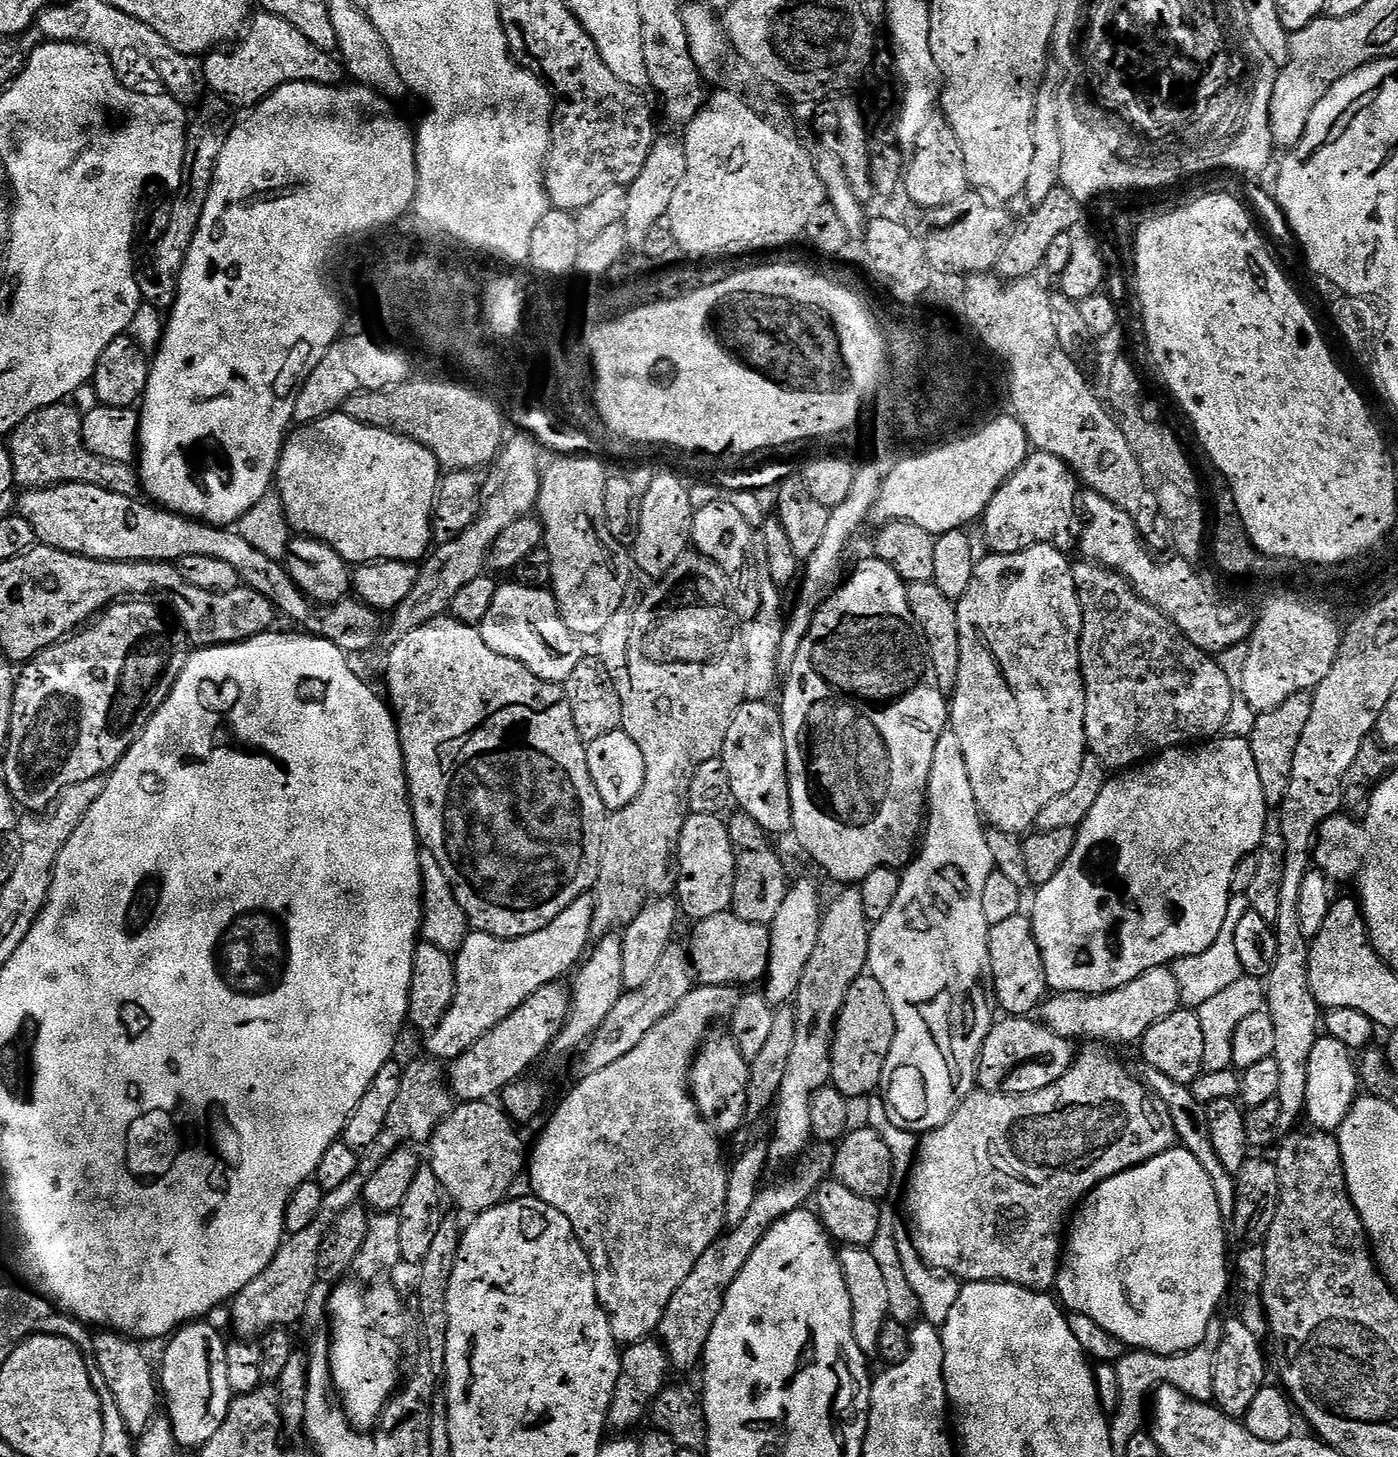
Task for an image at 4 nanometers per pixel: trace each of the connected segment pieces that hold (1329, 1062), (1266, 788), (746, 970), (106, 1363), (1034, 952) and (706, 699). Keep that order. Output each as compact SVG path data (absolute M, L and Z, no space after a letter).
M1323 1035L1317 1037L1307 1062L1306 1116L1316 1123L1320 1130L1336 1130L1351 1117L1353 1105L1361 1091L1362 1081L1358 1075L1358 1066L1352 1060L1352 1050L1340 1040Z
M1309 691L1291 695L1280 707L1275 710L1259 713L1256 717L1253 732L1248 737L1254 762L1258 767L1258 776L1262 781L1264 800L1269 807L1278 808L1284 801L1286 790L1292 781L1293 758L1297 750L1298 740L1306 728L1310 718L1313 698Z
M729 910L723 912L722 914L714 914L714 918L706 918L705 920L699 921L695 925L696 928L692 932L692 944L690 943L690 959L695 972L698 977L699 983L704 986L711 986L714 988L723 988L725 986L741 986L740 984L748 984L744 986L752 986L752 984L757 980L757 982L763 981L768 975L768 959L770 958L770 934L768 933L768 928L763 924L755 924L754 922L742 922L742 918L738 918L736 913Z
M100 1330L93 1335L92 1341L94 1354L98 1354L98 1366L102 1366L102 1375L110 1385L110 1390L114 1390L114 1402L118 1402L122 1422L126 1422L129 1434L137 1438L143 1434L158 1412L157 1369L148 1361L147 1354L139 1348L141 1345L135 1339L111 1330Z
M1021 914L1006 918L988 929L988 953L992 967L992 986L998 1008L1008 1016L1031 1017L1043 1005L1050 989L1046 978L1046 966L1034 938L1032 917Z
M689 550L655 582L648 582L645 588L629 587L622 598L622 606L618 606L614 618L606 622L606 630L599 634L600 661L610 670L610 678L614 678L614 686L618 686L622 698L621 729L644 755L644 781L634 802L609 815L594 885L593 933L608 934L627 926L648 901L673 891L676 847L684 820L690 815L690 778L694 778L694 770L698 770L702 762L710 762L721 755L730 724L747 701L744 633L742 624L732 617L724 601L728 596L728 580L724 576L727 576L725 569L720 565Z

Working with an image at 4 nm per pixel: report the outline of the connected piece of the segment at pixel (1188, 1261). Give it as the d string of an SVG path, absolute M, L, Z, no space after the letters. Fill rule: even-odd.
M1173 1146L1168 1151L1150 1158L1144 1164L1134 1166L1122 1174L1114 1174L1114 1178L1106 1178L1106 1182L1099 1184L1093 1192L1084 1197L1082 1206L1075 1209L1074 1219L1070 1224L1070 1235L1067 1237L1060 1269L1056 1275L1055 1295L1069 1313L1081 1312L1094 1318L1094 1322L1098 1322L1098 1326L1102 1326L1102 1330L1110 1330L1110 1334L1117 1336L1129 1349L1144 1349L1164 1356L1189 1352L1207 1341L1208 1323L1214 1318L1215 1313L1212 1311L1219 1306L1220 1299L1223 1298L1224 1291L1228 1288L1230 1256L1228 1260L1228 1244L1224 1241L1224 1224L1226 1228L1226 1217L1220 1212L1210 1174L1202 1168L1202 1162L1198 1162L1198 1158L1194 1158L1194 1154L1190 1154L1190 1150L1186 1150L1182 1146ZM1184 1299L1193 1300L1194 1303L1200 1304L1200 1308L1155 1308L1152 1305L1152 1300L1161 1300L1164 1304L1172 1304L1175 1300Z

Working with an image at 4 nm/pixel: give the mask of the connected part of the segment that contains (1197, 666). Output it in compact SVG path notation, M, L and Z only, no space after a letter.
M1081 559L1072 564L1074 586L1082 606L1082 634L1080 635L1080 673L1084 679L1086 690L1085 738L1087 751L1097 756L1108 770L1127 770L1168 748L1178 748L1191 745L1193 742L1204 742L1209 738L1216 738L1224 732L1227 719L1231 712L1231 704L1238 698L1234 691L1234 681L1227 677L1226 671L1219 665L1215 655L1204 652L1198 646L1190 643L1184 633L1162 610L1158 610L1150 602L1144 600L1130 586L1125 576L1112 568L1104 568L1100 564L1093 564L1091 560Z

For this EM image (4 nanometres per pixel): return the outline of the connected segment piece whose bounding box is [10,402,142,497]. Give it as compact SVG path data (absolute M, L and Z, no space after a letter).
M68 402L51 404L26 418L10 437L14 478L21 489L50 488L54 484L97 484L114 494L141 495L140 478L132 464L98 458L82 438L83 415Z

